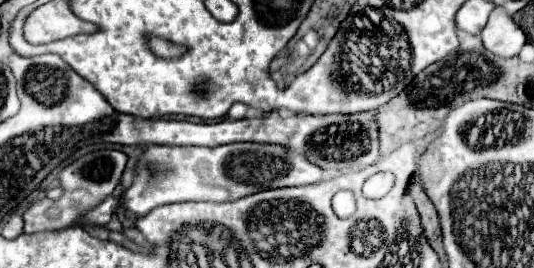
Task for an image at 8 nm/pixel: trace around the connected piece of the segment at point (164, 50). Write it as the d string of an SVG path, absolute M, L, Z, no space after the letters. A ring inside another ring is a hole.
M148 37L148 47L154 55L162 57L162 59L176 59L180 55L184 55L188 51L188 47L184 45L176 45L176 43L170 43L166 39L160 39L160 37Z

